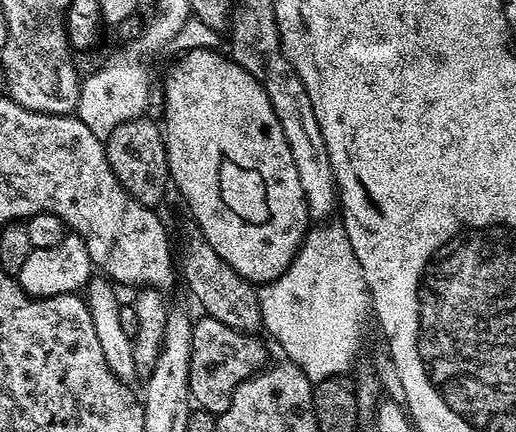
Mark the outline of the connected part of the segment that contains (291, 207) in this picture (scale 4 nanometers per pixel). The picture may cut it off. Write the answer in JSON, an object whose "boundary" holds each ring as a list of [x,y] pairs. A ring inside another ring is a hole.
{"boundary":[[[190,52],[179,64],[170,68],[170,77],[166,80],[166,157],[170,167],[170,180],[178,187],[180,195],[186,199],[190,207],[189,215],[198,223],[198,229],[208,238],[212,250],[232,266],[245,280],[261,286],[270,283],[280,274],[286,272],[286,267],[294,261],[302,241],[307,239],[308,225],[311,223],[308,206],[304,198],[304,190],[300,190],[300,178],[296,175],[296,162],[292,162],[292,150],[288,150],[288,138],[284,138],[284,130],[280,130],[280,122],[276,118],[276,110],[272,110],[272,102],[268,94],[260,86],[260,82],[252,74],[245,72],[239,64],[234,63],[229,55],[221,56],[218,52]]]}

